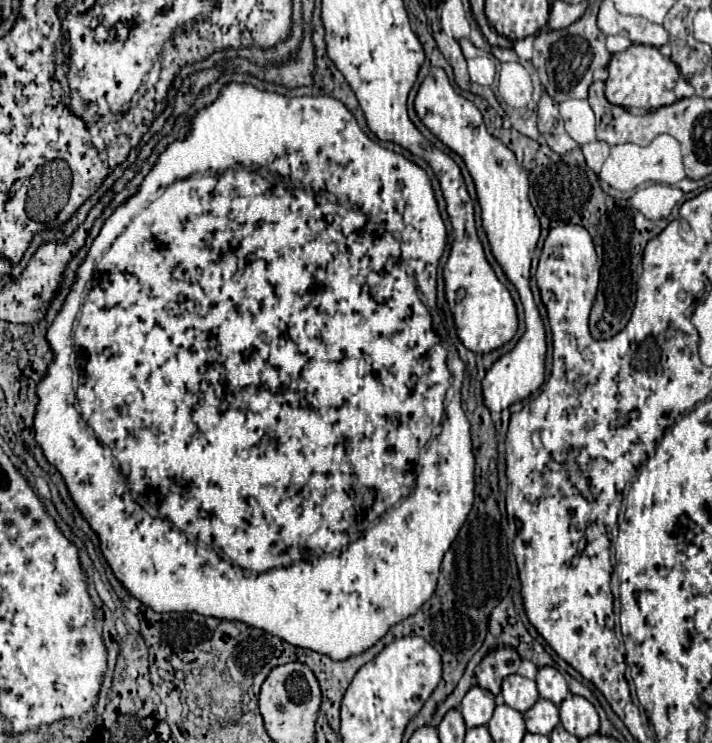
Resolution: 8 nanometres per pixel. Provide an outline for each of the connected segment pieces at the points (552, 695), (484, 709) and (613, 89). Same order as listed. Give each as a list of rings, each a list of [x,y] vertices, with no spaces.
[[[548,665],[544,669],[538,669],[536,685],[538,685],[540,697],[552,701],[554,705],[560,705],[560,701],[564,701],[570,695],[568,683],[562,677],[562,673],[554,667],[548,667]]]
[[[478,685],[468,689],[468,693],[464,695],[464,699],[460,703],[460,711],[462,711],[468,727],[486,725],[494,713],[494,707],[496,707],[496,703],[494,703],[492,693],[488,693],[486,689],[480,689]]]
[[[630,45],[622,53],[614,53],[608,63],[608,79],[606,79],[606,99],[620,107],[644,107],[654,111],[658,107],[670,105],[676,101],[674,85],[680,77],[678,67],[672,63],[670,57],[664,57],[652,45]]]

